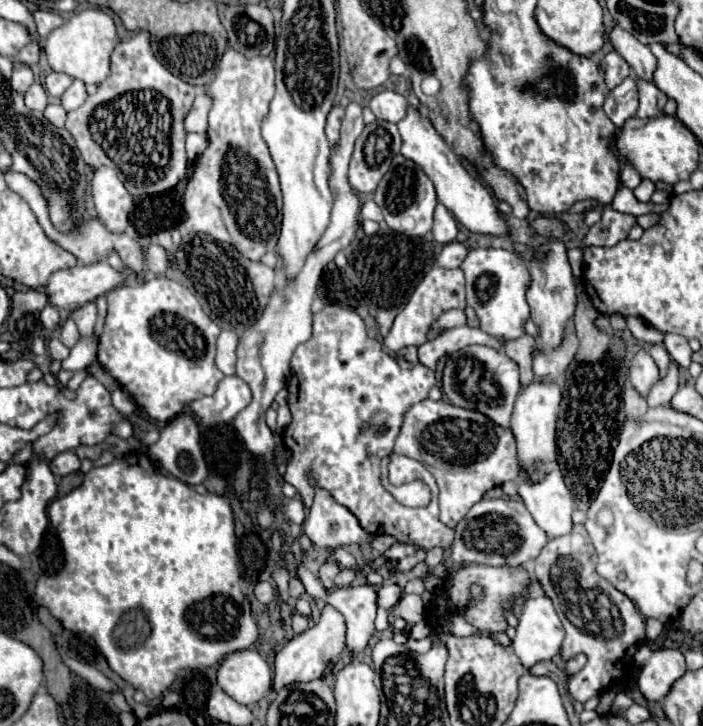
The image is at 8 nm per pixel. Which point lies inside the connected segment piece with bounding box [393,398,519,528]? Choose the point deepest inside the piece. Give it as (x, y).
(430, 426)

